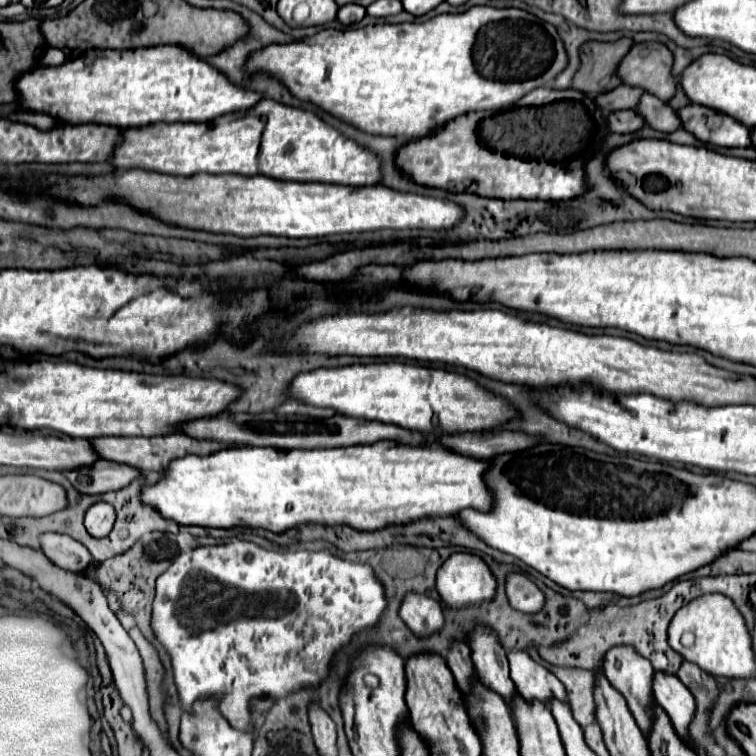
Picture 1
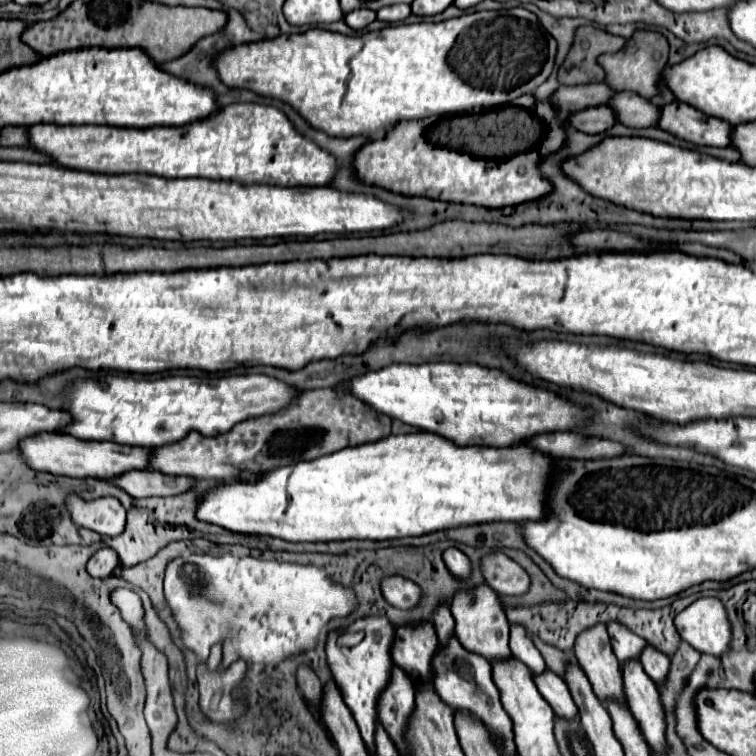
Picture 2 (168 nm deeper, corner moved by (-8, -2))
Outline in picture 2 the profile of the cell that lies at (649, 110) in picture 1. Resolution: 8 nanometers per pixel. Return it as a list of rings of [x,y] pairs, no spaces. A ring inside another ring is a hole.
[[[622,91],[610,101],[610,105],[612,105],[612,109],[616,109],[618,121],[626,127],[642,129],[642,127],[656,127],[658,125],[660,109],[636,93]]]

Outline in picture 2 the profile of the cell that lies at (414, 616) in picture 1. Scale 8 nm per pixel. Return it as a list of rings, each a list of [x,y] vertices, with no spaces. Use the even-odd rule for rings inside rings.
[[[402,577],[384,579],[382,593],[384,593],[384,599],[390,605],[394,605],[398,609],[404,609],[404,611],[416,609],[418,603],[422,601],[422,595],[424,595],[422,589],[416,583],[408,581],[408,579],[402,579]]]

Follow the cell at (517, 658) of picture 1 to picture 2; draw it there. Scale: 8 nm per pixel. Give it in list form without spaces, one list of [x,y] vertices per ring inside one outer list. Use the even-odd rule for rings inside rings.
[[[512,625],[510,629],[510,651],[514,659],[522,661],[532,671],[532,675],[542,675],[546,671],[546,663],[540,651],[534,647],[530,637],[526,635],[526,629],[520,625]]]

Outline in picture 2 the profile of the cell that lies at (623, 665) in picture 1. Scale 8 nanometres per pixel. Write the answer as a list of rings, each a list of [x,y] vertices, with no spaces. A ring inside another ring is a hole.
[[[608,623],[608,633],[610,633],[610,641],[612,641],[612,649],[614,655],[618,657],[620,665],[624,665],[626,661],[638,661],[640,653],[644,651],[646,643],[644,639],[640,639],[638,635],[630,633],[624,625],[620,623]]]

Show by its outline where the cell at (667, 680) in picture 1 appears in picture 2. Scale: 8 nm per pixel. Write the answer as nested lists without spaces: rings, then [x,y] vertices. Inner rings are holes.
[[[648,645],[648,647],[644,649],[644,653],[640,655],[640,663],[642,663],[646,675],[648,675],[654,683],[658,683],[658,685],[666,683],[668,673],[670,673],[670,659],[668,659],[664,653],[660,653],[660,651],[656,651],[654,647]]]

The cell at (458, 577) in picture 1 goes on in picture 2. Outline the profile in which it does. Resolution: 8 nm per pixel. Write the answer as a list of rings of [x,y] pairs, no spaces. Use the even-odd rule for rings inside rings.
[[[454,547],[446,549],[444,551],[444,563],[446,563],[448,571],[456,579],[460,579],[460,581],[470,579],[470,575],[472,575],[472,563],[470,563],[470,559],[460,549],[454,549]]]

